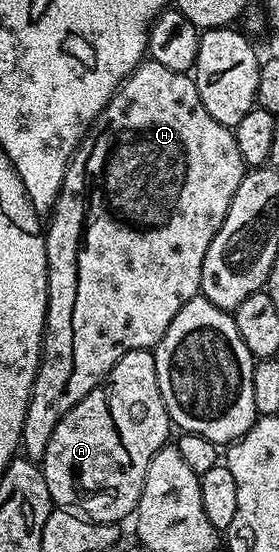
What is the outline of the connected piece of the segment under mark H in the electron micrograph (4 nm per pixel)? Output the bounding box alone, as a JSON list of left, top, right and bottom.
[20,60,247,463]

